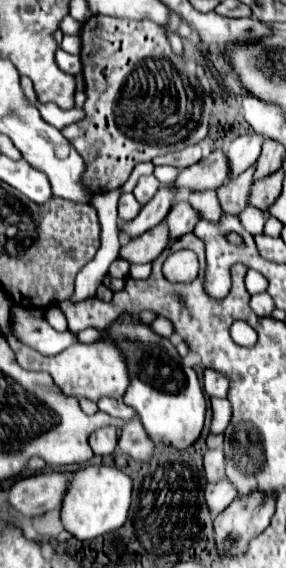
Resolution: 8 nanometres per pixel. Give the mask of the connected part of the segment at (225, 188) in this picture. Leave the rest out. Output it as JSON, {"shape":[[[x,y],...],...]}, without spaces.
{"shape":[[[248,168],[248,172],[240,174],[236,180],[224,182],[216,190],[220,208],[224,214],[240,214],[248,206],[248,192],[252,188],[252,172],[254,168]]]}

